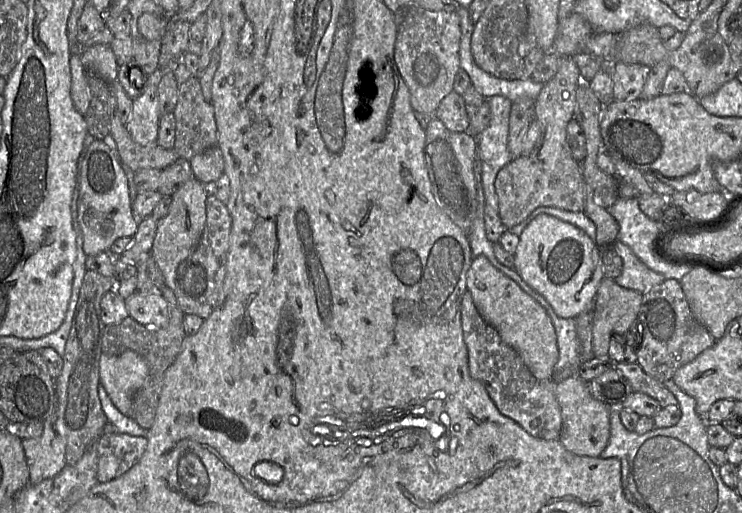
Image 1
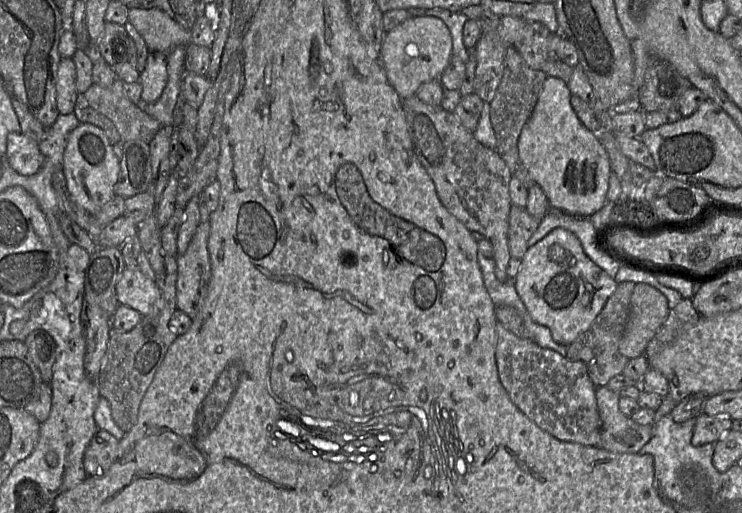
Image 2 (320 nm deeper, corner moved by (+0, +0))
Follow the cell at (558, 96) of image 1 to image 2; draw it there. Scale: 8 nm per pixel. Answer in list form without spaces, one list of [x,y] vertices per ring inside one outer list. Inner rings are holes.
[[[511,205],[509,218],[509,250],[510,255],[522,259],[529,248],[528,240],[536,232],[541,220],[530,215],[526,208]]]

